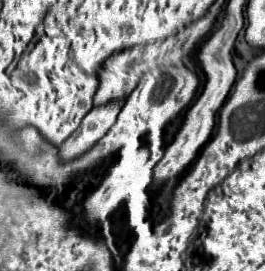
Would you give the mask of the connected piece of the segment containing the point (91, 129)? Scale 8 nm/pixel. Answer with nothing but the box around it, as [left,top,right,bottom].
[60,98,126,160]

